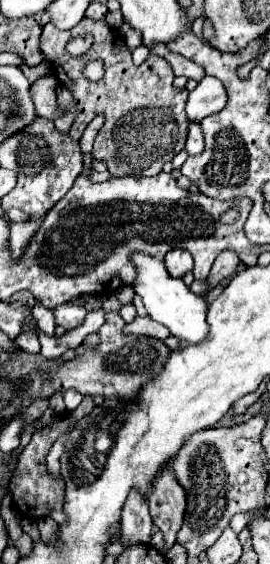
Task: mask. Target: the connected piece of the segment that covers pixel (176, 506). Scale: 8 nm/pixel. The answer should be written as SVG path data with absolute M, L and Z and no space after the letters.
M163 466L159 476L153 480L153 488L147 496L147 502L153 524L163 532L165 544L171 548L183 524L187 496L181 484L177 484L177 478L173 476L169 466Z

